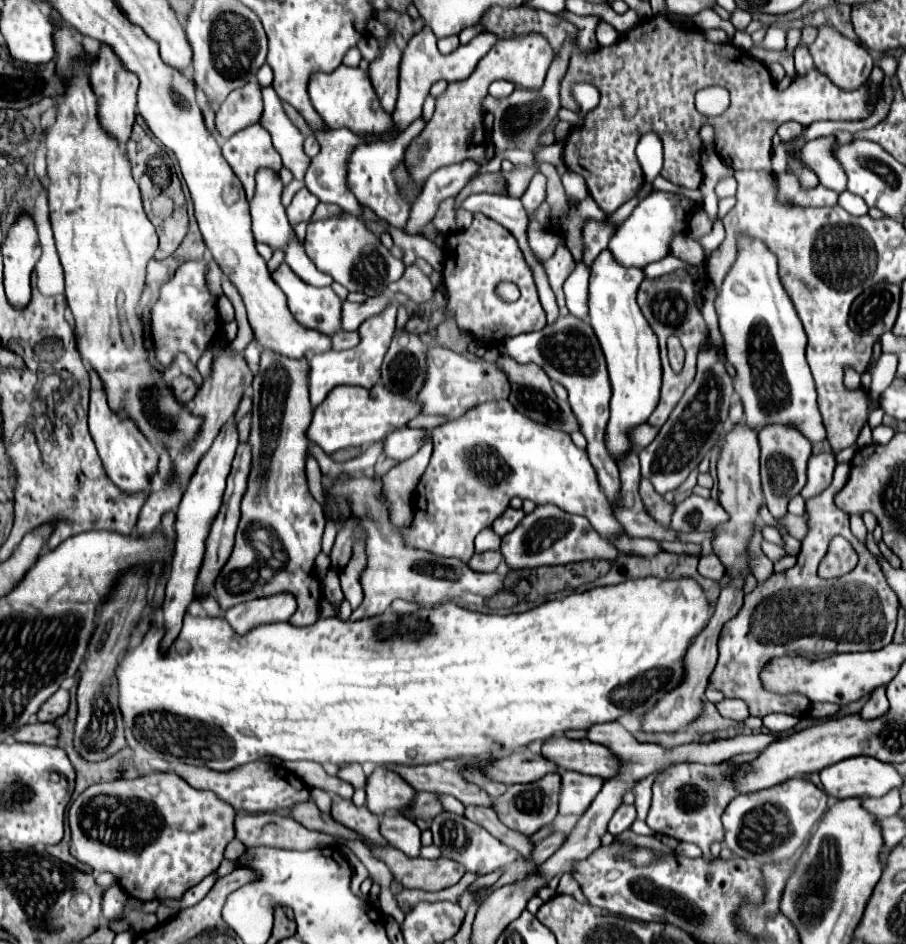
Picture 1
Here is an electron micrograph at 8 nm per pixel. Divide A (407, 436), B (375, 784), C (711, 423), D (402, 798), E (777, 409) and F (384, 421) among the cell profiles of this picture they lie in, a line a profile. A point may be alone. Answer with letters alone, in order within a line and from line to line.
A
B D
C
E
F

